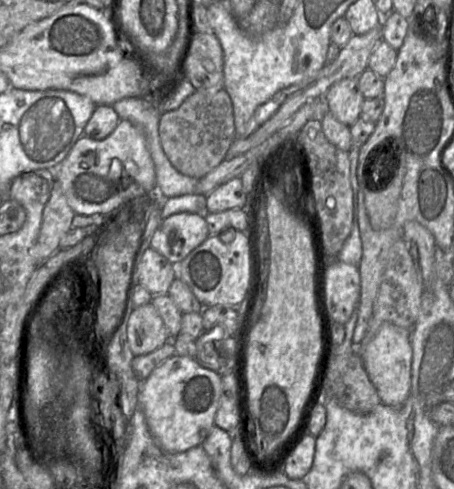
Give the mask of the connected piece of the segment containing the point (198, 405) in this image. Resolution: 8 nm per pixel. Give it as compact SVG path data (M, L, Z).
M169 357L159 364L141 384L139 408L145 415L149 430L157 443L169 453L181 453L202 445L214 425L221 394L221 376L199 364L195 358Z

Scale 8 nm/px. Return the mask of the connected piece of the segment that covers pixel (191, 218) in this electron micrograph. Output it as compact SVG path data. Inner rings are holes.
M180 212L163 220L153 234L151 248L172 264L180 263L209 235L205 218L195 213Z

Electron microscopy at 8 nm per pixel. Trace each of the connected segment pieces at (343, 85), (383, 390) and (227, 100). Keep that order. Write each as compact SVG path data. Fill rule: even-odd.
M358 77L342 79L325 93L328 112L347 126L353 125L360 118L364 100L358 89Z
M384 323L363 348L361 354L364 367L381 400L386 406L401 406L407 399L411 387L412 347L411 330Z
M224 88L197 89L176 110L160 115L158 131L171 164L180 173L200 179L225 160L235 138L231 98Z

